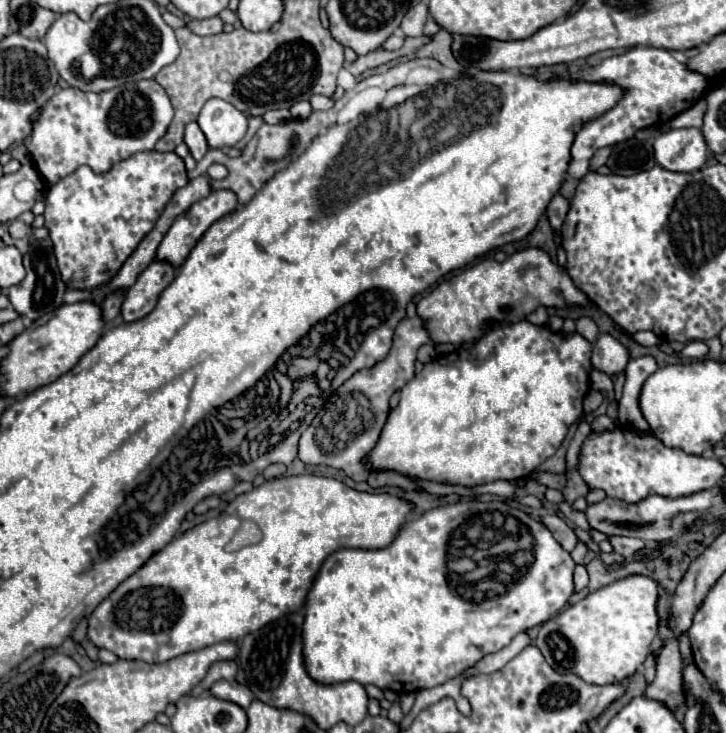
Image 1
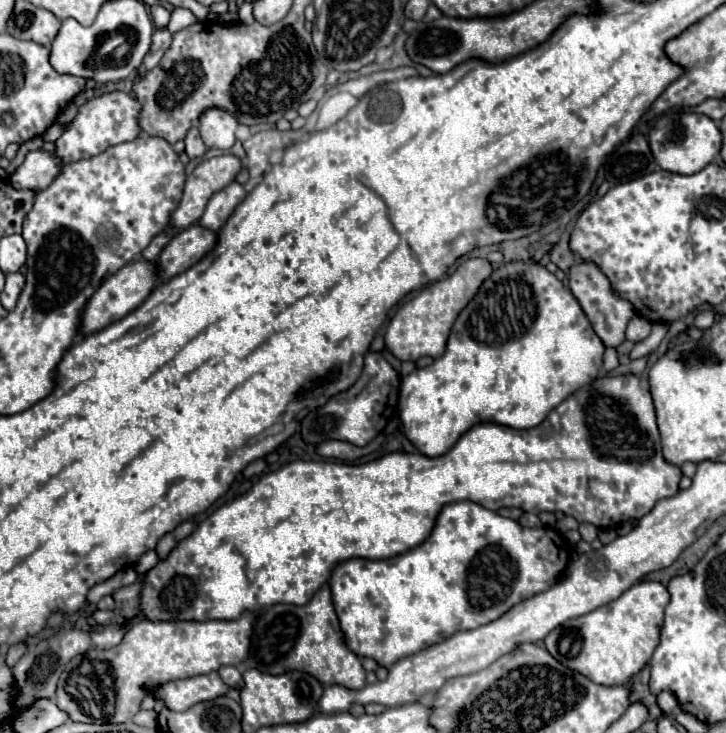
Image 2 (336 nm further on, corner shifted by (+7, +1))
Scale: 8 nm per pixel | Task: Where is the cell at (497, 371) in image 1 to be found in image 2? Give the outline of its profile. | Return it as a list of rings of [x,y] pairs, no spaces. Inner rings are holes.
[[[536,262],[504,264],[504,268],[494,270],[478,296],[456,318],[446,352],[430,366],[416,368],[402,378],[398,414],[404,434],[420,454],[436,458],[446,454],[456,444],[456,438],[476,426],[476,422],[496,422],[512,428],[538,426],[568,394],[574,394],[598,376],[602,354],[602,340],[594,334],[578,300],[554,274]]]

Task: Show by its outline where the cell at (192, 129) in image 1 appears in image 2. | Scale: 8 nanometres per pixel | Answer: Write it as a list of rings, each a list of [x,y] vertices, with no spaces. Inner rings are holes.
[[[198,128],[188,130],[184,142],[186,142],[186,154],[188,154],[188,158],[198,158],[198,156],[202,156],[202,154],[206,152],[206,144],[204,144],[204,140],[200,138]]]

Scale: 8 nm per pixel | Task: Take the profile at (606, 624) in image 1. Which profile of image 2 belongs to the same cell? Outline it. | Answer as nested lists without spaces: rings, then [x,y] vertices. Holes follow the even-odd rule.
[[[638,582],[618,600],[554,628],[546,638],[546,650],[564,666],[584,674],[596,684],[618,686],[638,674],[652,658],[664,624],[664,608],[670,602],[668,590],[660,582]]]

